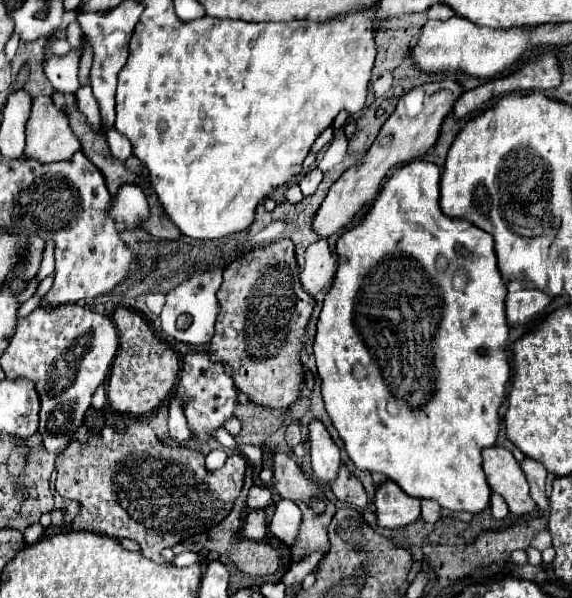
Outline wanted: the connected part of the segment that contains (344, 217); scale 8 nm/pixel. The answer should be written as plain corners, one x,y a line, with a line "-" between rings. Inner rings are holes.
434,81
434,83
426,83
422,87
414,87
412,91
422,89
424,91
424,105
420,111
412,111
406,107
404,97
398,101
394,113
388,117
388,121
382,125
378,137
374,139
372,147
368,149
368,153
358,161
358,165
352,165
350,169
344,171
344,175
330,187
324,203
320,205
314,221
312,221
312,231
324,239
336,235
338,231
342,231
352,217
362,209
362,205
366,201
374,201
378,191
380,191
380,183
384,181
384,177
390,173
390,169
408,163
412,159
420,159
422,155
426,155
426,151
436,143
438,133
440,133
440,125
446,117
446,113
452,109
454,101
460,97
462,89
450,81

